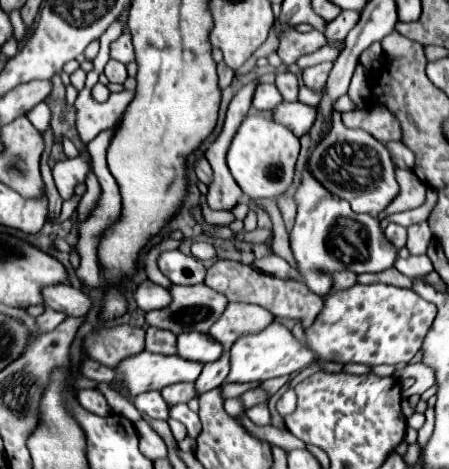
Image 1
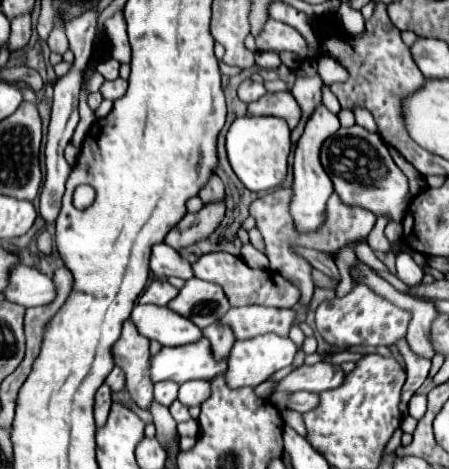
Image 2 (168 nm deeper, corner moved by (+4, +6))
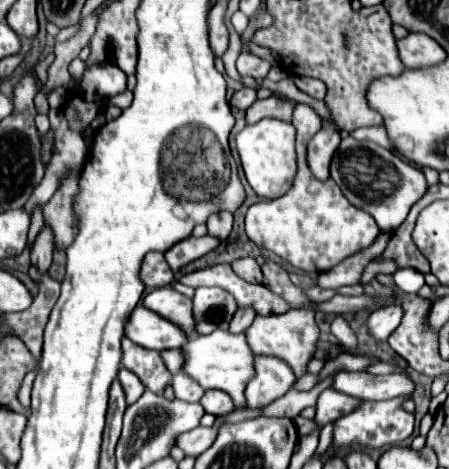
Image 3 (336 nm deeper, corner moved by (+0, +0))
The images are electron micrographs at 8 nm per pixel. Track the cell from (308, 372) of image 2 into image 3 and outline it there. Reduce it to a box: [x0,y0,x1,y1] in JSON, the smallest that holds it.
[332,371,414,401]

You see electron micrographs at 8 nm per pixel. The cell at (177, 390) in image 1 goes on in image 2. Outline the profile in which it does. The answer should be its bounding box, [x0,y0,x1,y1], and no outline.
[178,379,210,407]

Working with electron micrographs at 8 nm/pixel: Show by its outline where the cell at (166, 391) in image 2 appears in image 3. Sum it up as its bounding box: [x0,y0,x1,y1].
[172,373,204,401]

